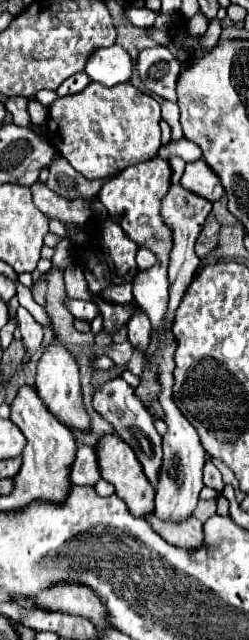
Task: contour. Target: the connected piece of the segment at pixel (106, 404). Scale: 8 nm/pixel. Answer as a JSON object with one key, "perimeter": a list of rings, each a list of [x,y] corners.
{"perimeter":[[[113,378],[113,380],[109,380],[97,388],[95,398],[93,398],[93,406],[103,418],[107,418],[113,424],[115,432],[133,448],[137,460],[143,466],[145,476],[149,478],[149,482],[153,486],[157,486],[161,464],[163,464],[163,440],[153,426],[153,416],[139,402],[139,398],[135,398],[133,388],[123,378]]]}

